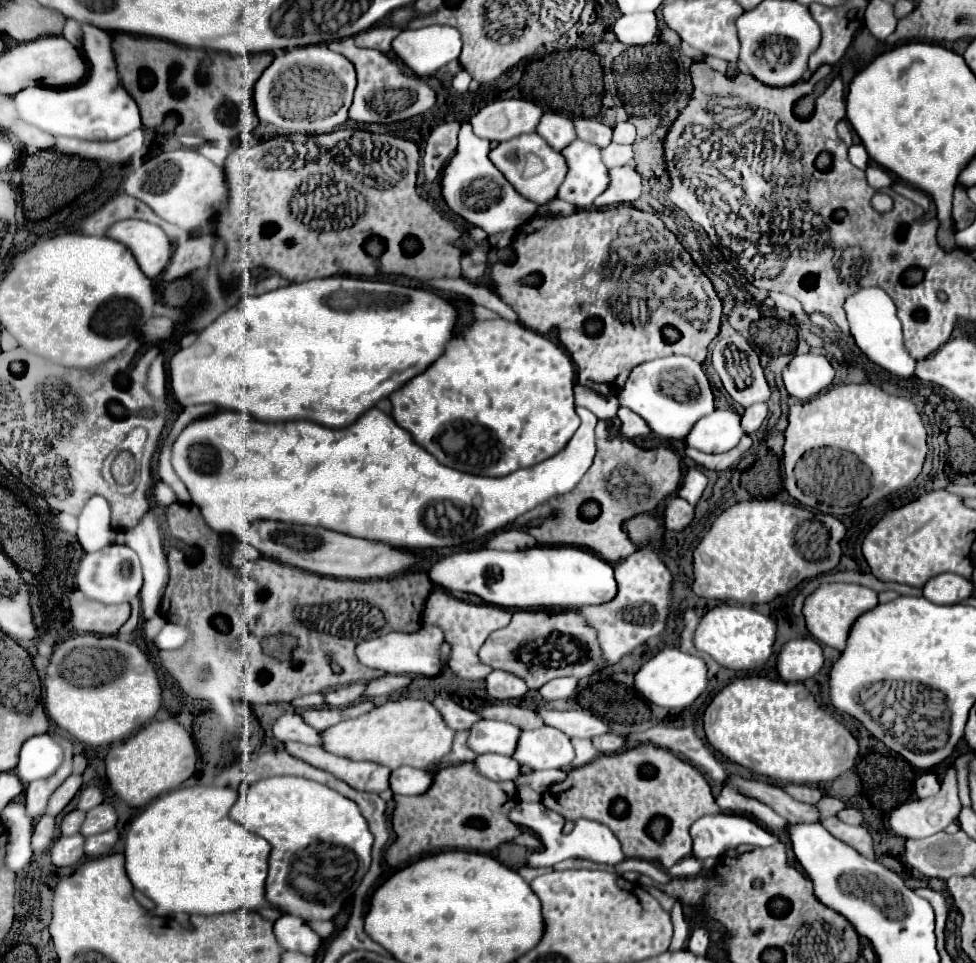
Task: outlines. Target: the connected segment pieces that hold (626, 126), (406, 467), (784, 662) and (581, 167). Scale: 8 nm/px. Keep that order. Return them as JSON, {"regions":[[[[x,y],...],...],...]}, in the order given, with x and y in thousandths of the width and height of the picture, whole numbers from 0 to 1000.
{"regions":[[[[632,128],[630,138],[628,138],[628,146],[630,148],[649,148],[651,140],[653,140],[653,136],[647,128]]],[[[386,423],[372,429],[353,445],[337,445],[310,435],[272,439],[247,427],[222,427],[196,437],[185,448],[177,462],[177,487],[192,504],[196,520],[206,529],[214,547],[224,553],[241,551],[245,541],[257,543],[261,539],[284,539],[339,547],[353,556],[401,564],[401,568],[409,570],[472,568],[485,562],[495,562],[499,556],[526,543],[542,529],[591,506],[610,475],[608,445],[612,441],[612,433],[603,425],[591,423],[591,431],[595,433],[595,441],[573,472],[511,497],[478,493],[452,483],[442,470],[433,468],[433,464],[429,464],[401,431]]],[[[813,664],[796,682],[796,697],[804,707],[825,707],[843,695],[843,674],[833,664]]],[[[591,144],[575,159],[581,165],[583,180],[573,194],[571,205],[593,217],[603,217],[608,209],[624,194],[624,175],[616,165],[616,153]]]]}

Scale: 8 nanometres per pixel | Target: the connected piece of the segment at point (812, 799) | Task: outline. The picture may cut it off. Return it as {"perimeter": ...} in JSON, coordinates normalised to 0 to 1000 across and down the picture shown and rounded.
{"perimeter":[[[806,815],[804,821],[815,828],[817,832],[823,832],[823,834],[839,834],[841,828],[843,828],[843,821],[839,817],[831,817],[831,815]]]}

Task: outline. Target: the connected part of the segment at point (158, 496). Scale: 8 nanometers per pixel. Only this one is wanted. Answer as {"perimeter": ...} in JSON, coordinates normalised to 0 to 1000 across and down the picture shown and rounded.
{"perimeter":[[[161,502],[157,508],[157,516],[163,524],[175,524],[179,520],[179,512],[175,510],[175,506],[171,506],[169,502]]]}

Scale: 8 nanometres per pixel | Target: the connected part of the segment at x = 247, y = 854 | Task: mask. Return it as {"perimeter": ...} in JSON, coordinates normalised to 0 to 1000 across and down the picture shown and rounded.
{"perimeter":[[[247,813],[244,820],[235,817],[190,817],[159,830],[144,846],[132,855],[128,869],[128,902],[138,923],[159,936],[161,950],[196,948],[196,950],[226,950],[245,944],[265,946],[272,936],[272,913],[276,894],[276,875],[269,869],[257,867],[247,855],[239,853],[235,842],[241,830],[249,828]]]}

